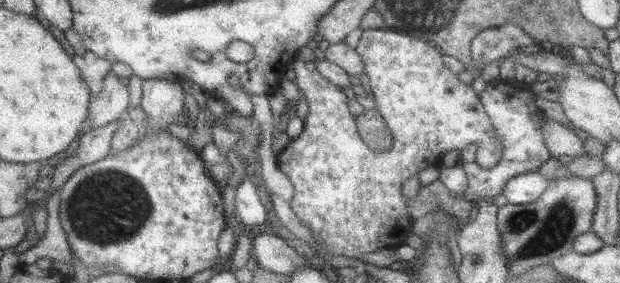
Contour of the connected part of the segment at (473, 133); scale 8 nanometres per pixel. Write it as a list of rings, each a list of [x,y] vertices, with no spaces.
[[[387,28],[369,29],[362,32],[356,50],[372,83],[376,108],[390,129],[392,144],[380,152],[372,150],[361,139],[355,116],[348,111],[345,89],[326,80],[317,71],[317,61],[292,57],[291,65],[296,72],[295,83],[300,87],[302,99],[308,102],[309,111],[303,120],[303,131],[288,139],[282,152],[276,157],[276,164],[294,186],[294,195],[289,200],[289,205],[296,216],[309,227],[315,242],[319,242],[317,252],[359,259],[368,252],[404,244],[407,236],[412,233],[414,220],[408,214],[407,202],[402,195],[403,185],[410,177],[419,175],[428,166],[441,167],[445,152],[461,153],[472,143],[486,146],[486,168],[494,168],[500,162],[503,144],[494,137],[495,128],[491,118],[474,89],[460,81],[457,74],[445,65],[442,52],[431,42]]]

